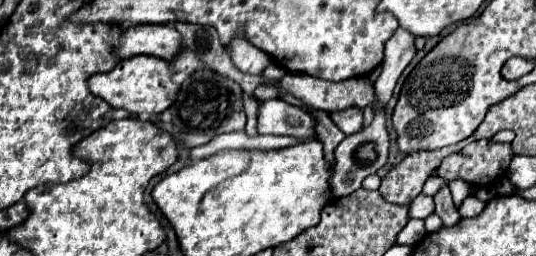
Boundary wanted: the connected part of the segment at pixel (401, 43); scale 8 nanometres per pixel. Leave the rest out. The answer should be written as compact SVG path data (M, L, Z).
M400 27L386 43L382 73L374 83L374 89L378 95L378 105L386 105L390 101L398 77L402 75L402 71L406 69L406 65L412 61L414 55L416 55L414 35Z

